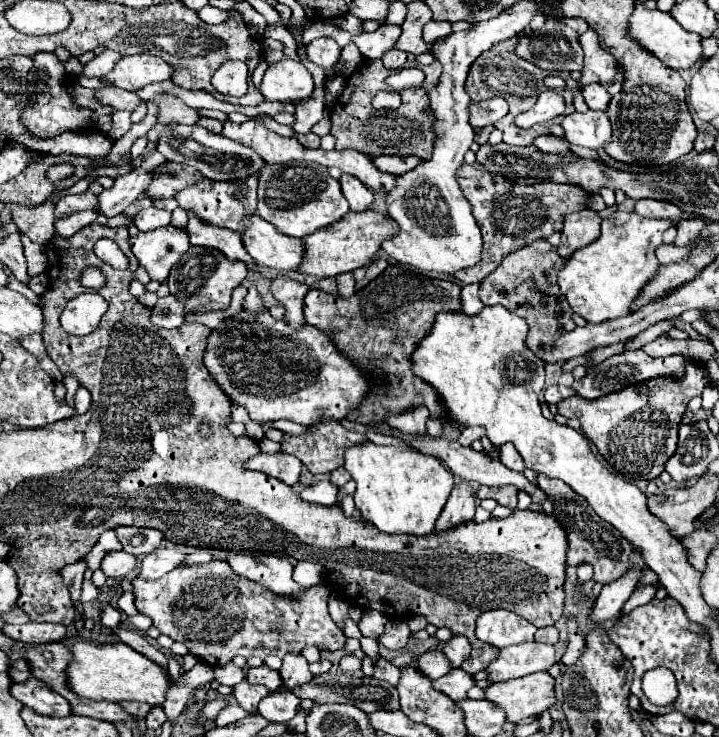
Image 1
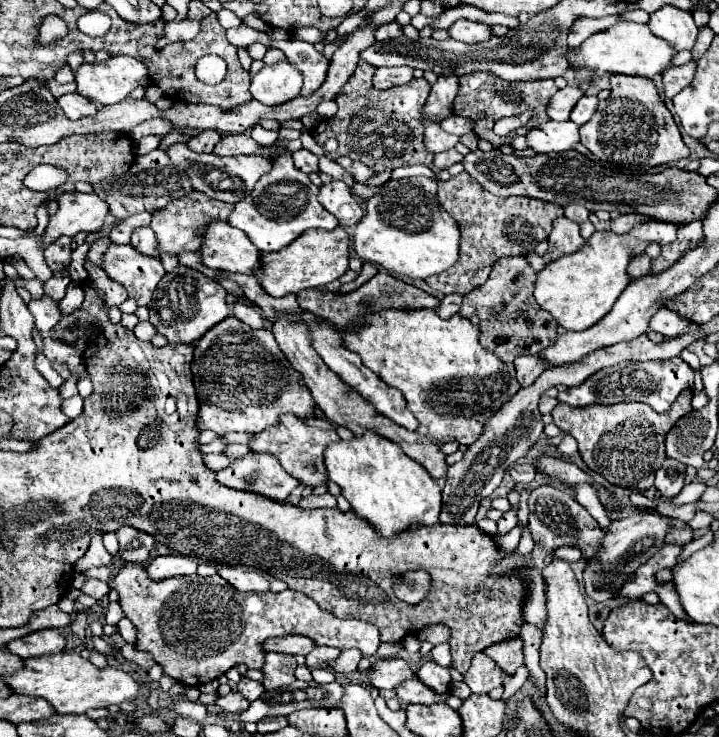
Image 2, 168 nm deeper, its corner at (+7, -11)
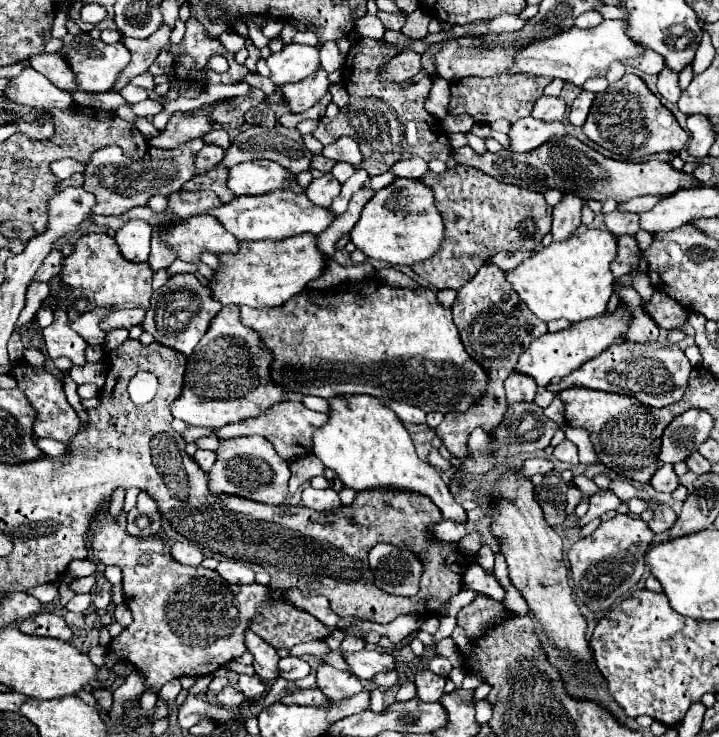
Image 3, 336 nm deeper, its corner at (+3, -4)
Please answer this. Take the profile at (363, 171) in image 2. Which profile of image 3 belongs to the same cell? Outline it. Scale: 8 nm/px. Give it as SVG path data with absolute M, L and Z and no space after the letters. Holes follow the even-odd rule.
M342 136L334 144L324 146L322 148L322 156L332 158L332 160L338 160L338 162L348 162L348 164L358 164L362 160L360 150L358 150L358 144L350 136Z

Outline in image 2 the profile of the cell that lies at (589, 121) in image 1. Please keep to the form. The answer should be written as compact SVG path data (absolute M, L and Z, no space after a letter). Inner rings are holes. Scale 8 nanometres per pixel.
M548 121L528 131L528 147L538 153L562 153L580 145L580 127L572 121Z

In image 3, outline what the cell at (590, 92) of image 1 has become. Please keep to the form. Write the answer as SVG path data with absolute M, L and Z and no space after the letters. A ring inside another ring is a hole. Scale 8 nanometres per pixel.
M582 90L582 92L578 94L578 98L570 104L568 122L570 122L570 124L574 124L574 126L584 126L592 100L594 100L594 94L592 94L592 92L584 92L584 90Z

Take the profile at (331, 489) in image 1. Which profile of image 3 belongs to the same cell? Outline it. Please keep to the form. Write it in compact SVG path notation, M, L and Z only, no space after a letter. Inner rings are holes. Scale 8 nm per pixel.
M312 486L304 488L302 492L302 504L316 510L316 512L336 512L340 510L340 498L332 488L326 490L316 490Z

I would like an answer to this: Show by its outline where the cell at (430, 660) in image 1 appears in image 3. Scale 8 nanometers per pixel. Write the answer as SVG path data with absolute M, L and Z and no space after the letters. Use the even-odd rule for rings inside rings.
M362 650L354 654L344 654L346 664L350 666L350 674L360 680L370 680L378 672L394 670L394 654L380 650Z

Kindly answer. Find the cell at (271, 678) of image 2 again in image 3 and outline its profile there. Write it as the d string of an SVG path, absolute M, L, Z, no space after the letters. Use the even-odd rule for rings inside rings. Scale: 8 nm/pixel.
M246 630L246 636L244 636L244 644L248 648L248 652L254 656L254 670L256 674L262 678L262 680L274 680L278 678L278 652L266 644L260 636L256 636L252 630Z

